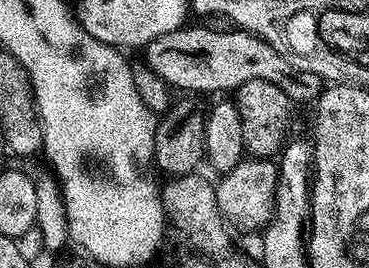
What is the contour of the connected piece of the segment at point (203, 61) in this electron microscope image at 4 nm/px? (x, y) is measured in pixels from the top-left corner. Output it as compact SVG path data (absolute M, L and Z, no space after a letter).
M183 25L177 27L172 33L164 33L164 37L156 37L144 49L146 63L167 83L170 87L179 87L182 91L230 91L237 92L244 81L256 81L257 79L272 80L291 101L298 99L317 100L324 90L324 80L316 73L298 71L291 65L289 58L283 57L268 41L264 41L259 35L251 35L249 31L226 29L230 31L217 31L214 27L190 27Z

